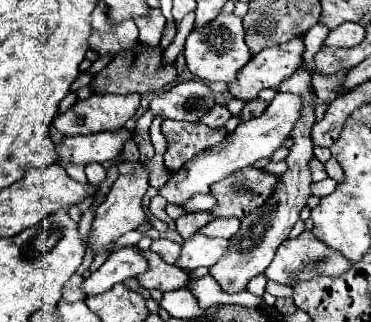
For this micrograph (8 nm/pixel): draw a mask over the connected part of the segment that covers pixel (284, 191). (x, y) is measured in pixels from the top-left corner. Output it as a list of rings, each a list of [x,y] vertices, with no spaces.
[[[302,66],[280,84],[280,92],[292,92],[304,98],[304,110],[302,110],[302,118],[296,122],[294,130],[292,130],[292,140],[294,146],[286,158],[288,170],[278,178],[276,184],[276,192],[266,200],[264,206],[260,206],[258,210],[254,210],[252,214],[248,214],[242,224],[240,230],[230,238],[230,246],[228,252],[224,254],[224,258],[220,258],[218,264],[214,264],[210,268],[210,274],[218,280],[218,284],[222,286],[222,290],[226,292],[240,292],[246,288],[246,284],[250,282],[250,278],[262,274],[268,264],[274,258],[276,248],[288,238],[290,230],[294,228],[294,224],[300,218],[300,210],[306,206],[306,200],[310,198],[310,170],[308,170],[308,162],[312,160],[312,138],[310,138],[310,130],[314,124],[314,108],[308,106],[308,98],[312,98],[312,88],[310,88],[310,72],[306,72]]]

